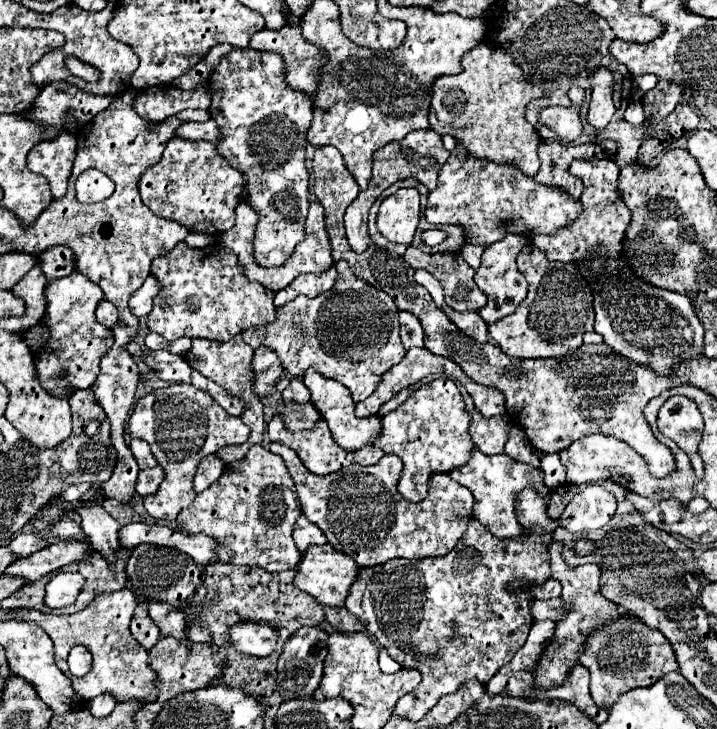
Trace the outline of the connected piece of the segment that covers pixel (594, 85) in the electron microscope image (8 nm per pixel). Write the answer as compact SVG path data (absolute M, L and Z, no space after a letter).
M593 68L589 76L591 88L591 102L587 110L587 122L595 128L605 128L615 112L611 94L613 94L613 74L605 68Z

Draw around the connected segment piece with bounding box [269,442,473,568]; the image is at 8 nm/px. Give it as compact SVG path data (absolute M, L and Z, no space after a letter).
M271 442L269 450L285 460L307 520L323 530L333 548L349 554L361 568L385 564L393 558L445 556L459 544L467 530L473 512L473 496L447 474L433 476L429 496L413 504L397 492L401 466L397 456L385 454L373 466L351 464L347 470L329 476L315 476L301 464L299 456L289 446Z

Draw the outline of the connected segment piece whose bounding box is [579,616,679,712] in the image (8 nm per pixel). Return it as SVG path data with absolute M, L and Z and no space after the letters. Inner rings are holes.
M633 616L617 618L609 624L599 626L597 630L593 630L587 638L585 650L579 656L579 664L583 664L591 674L593 702L595 704L599 702L601 704L599 708L603 708L607 712L617 702L617 698L621 694L625 694L627 690L651 686L663 674L679 670L675 652L673 652L669 640L661 632L645 626L639 618L633 618ZM659 640L663 640L663 644Z

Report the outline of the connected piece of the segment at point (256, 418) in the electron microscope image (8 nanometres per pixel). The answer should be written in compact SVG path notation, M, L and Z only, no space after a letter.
M235 336L233 340L229 342L209 342L209 340L203 340L203 338L193 338L191 340L191 348L185 352L183 360L193 366L201 376L209 378L211 382L215 384L221 384L229 394L233 396L241 396L245 402L247 402L247 412L243 412L241 420L245 420L245 424L251 428L251 436L245 444L241 446L233 446L233 448L221 448L221 452L217 452L217 456L223 460L223 462L235 462L235 460L241 460L247 450L253 446L253 444L259 444L263 440L263 434L265 434L265 422L263 422L263 404L259 400L259 396L255 394L255 388L253 388L253 368L251 368L251 360L253 360L253 348L249 348L249 344L243 342L241 336Z

